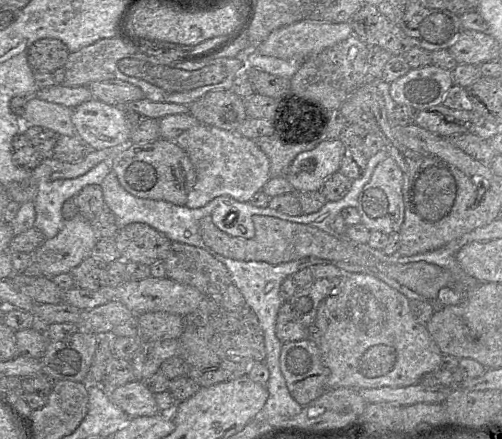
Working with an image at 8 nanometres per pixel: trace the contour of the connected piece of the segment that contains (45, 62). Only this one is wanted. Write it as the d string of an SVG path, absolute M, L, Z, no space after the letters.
M43 38L29 47L27 61L34 72L52 73L65 65L69 53L59 39Z

